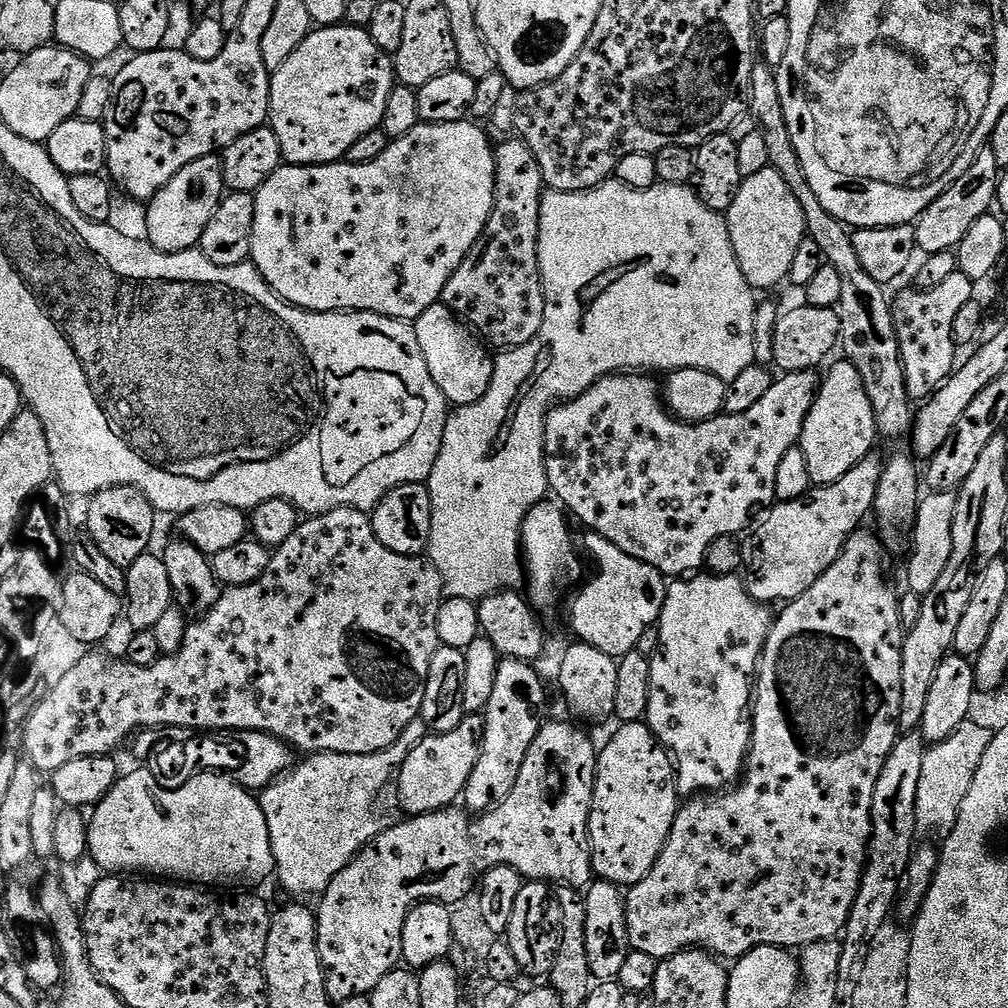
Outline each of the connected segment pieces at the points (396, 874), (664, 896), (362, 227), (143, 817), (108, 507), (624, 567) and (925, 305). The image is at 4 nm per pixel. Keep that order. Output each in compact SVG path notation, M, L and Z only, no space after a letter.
M548 724L541 727L539 734L534 738L530 750L526 754L526 762L518 774L518 782L514 782L514 790L501 804L491 808L489 812L479 813L473 818L463 807L453 806L444 808L440 812L427 812L425 816L404 818L401 824L385 827L367 844L350 863L341 870L330 882L330 886L319 897L320 908L316 912L316 941L318 942L318 954L324 967L324 981L326 982L326 994L330 997L333 1005L339 1006L346 1002L346 998L366 996L371 994L374 986L386 978L386 974L401 967L404 955L402 954L402 926L406 926L406 914L414 905L422 900L437 900L440 904L456 906L459 900L464 900L468 895L473 895L478 881L485 872L490 871L499 864L508 864L511 868L519 870L520 875L532 882L547 882L549 885L569 884L572 890L584 890L593 883L594 873L592 870L592 841L588 839L588 819L592 813L592 795L596 785L596 766L598 763L597 745L592 745L592 740L580 728L572 724Z
M858 530L846 542L844 552L796 600L789 600L773 619L772 629L760 655L760 667L754 677L754 699L750 705L752 721L752 747L748 749L746 767L738 783L711 794L700 794L689 799L688 804L677 811L674 826L670 830L668 844L662 850L658 862L642 878L642 882L627 889L626 926L628 946L631 951L650 954L656 961L665 960L679 952L707 950L728 962L735 962L752 948L774 946L789 950L803 950L808 944L837 939L843 933L854 906L854 898L860 889L864 866L868 858L868 839L872 836L872 803L874 786L878 786L878 774L886 766L890 750L894 750L900 732L902 710L902 650L905 628L900 621L898 592L888 585L884 577L883 540L875 531Z
M465 118L458 122L438 122L437 124L421 122L416 124L414 130L410 130L410 134L395 137L389 143L388 148L382 150L382 154L378 154L378 158L374 158L374 162L370 162L369 164L349 164L347 162L337 162L334 164L285 163L278 170L274 170L274 174L270 174L270 178L266 178L266 182L254 193L256 197L256 209L254 210L251 263L256 265L257 270L262 274L262 278L275 290L276 295L282 297L286 303L292 304L296 308L304 308L308 312L373 312L374 314L389 316L395 320L414 322L424 310L428 310L430 306L441 303L444 291L446 290L446 282L450 282L454 270L458 270L458 266L462 266L466 254L470 254L474 242L478 242L478 238L482 234L482 230L494 210L494 194L496 193L496 153L494 151L494 144L493 141L488 141L487 134L478 125L471 124L471 122L476 123L471 119Z
M147 770L132 772L129 776L121 775L110 794L106 794L106 798L91 809L88 856L108 874L147 874L152 878L167 878L192 886L252 886L248 884L271 881L276 871L270 830L266 826L266 814L262 814L259 799L219 772L203 772L193 776L181 789L176 790L158 786L154 775Z
M118 486L96 493L86 504L86 532L98 542L102 554L110 562L127 566L144 552L149 551L148 543L156 532L158 513L145 496L136 488Z
M588 532L585 537L584 544L582 540L582 548L592 555L592 560L596 563L596 577L572 600L572 609L568 612L569 618L572 619L572 632L579 643L597 647L603 654L619 658L635 652L638 638L642 638L646 630L657 627L662 606L666 602L669 581L657 568L638 558L630 558L626 550L618 550L614 542L602 538L597 532Z
M957 270L950 274L950 278L942 281L942 286L909 288L909 292L900 292L891 301L892 317L908 397L913 402L923 402L948 381L948 377L957 367L958 349L954 342L954 318L958 318L958 310L962 310L966 302L974 299L974 281Z

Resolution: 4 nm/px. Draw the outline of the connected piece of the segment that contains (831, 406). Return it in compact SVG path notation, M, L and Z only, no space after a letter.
M837 360L828 373L823 373L820 388L810 406L810 414L804 420L798 445L802 454L806 454L806 466L816 486L833 484L838 482L838 478L850 474L858 462L873 455L875 448L872 447L878 444L874 406L870 406L870 398L866 396L862 374L854 370L849 360Z

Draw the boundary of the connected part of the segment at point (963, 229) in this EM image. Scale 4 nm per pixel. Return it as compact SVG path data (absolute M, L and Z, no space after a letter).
M985 146L974 158L970 170L966 170L962 178L955 180L939 198L930 202L930 206L926 206L926 210L914 221L916 247L924 256L953 251L962 242L962 238L966 238L970 226L974 226L978 218L993 211L996 203L996 182L1000 179L1001 171L994 159L994 150Z

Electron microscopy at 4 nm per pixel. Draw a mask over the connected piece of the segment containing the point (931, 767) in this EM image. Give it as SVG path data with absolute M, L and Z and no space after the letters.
M970 721L963 723L948 739L931 745L924 753L922 773L918 782L915 802L917 833L924 835L940 828L947 829L956 823L957 810L970 790L981 760L989 749L995 733Z

